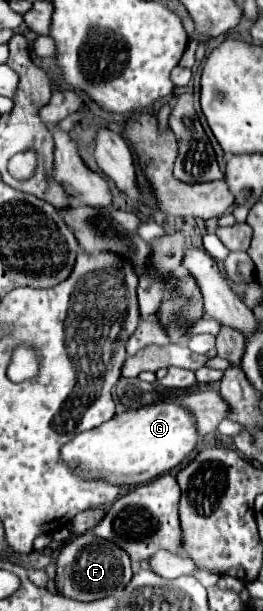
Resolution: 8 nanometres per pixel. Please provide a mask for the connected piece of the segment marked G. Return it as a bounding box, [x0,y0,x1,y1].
[60,402,198,486]

